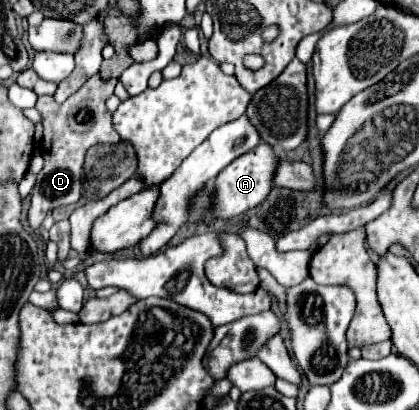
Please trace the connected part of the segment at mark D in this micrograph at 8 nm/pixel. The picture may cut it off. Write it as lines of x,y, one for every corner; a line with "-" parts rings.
94,74
78,92
74,92
62,104
58,104
52,96
38,96
36,110
44,116
44,168
36,176
36,186
32,190
28,208
28,224
32,230
36,230
46,214
56,206
78,202
78,198
82,196
82,164
86,150
94,144
120,142
116,130
112,130
112,114
106,108
106,98
114,92
114,86
116,80
102,80
100,74

